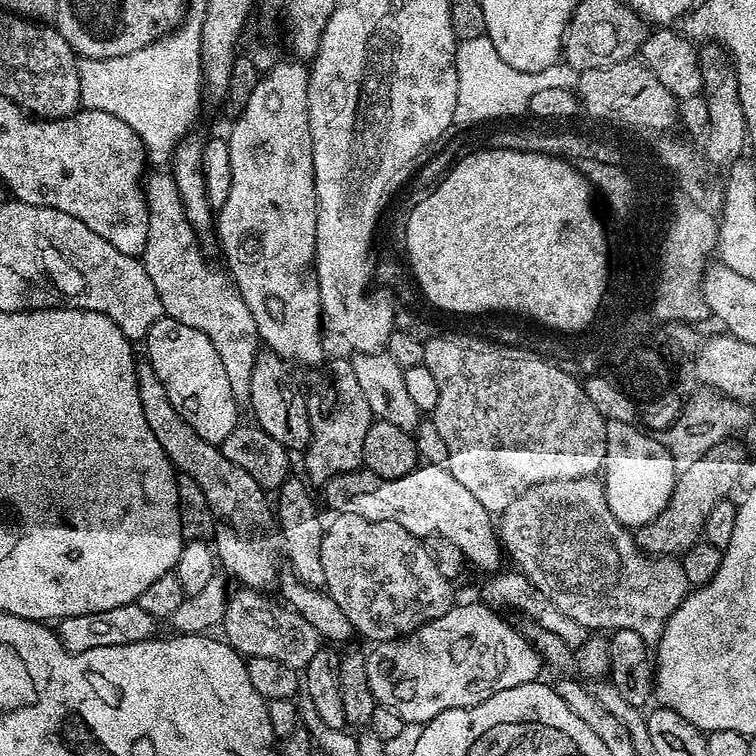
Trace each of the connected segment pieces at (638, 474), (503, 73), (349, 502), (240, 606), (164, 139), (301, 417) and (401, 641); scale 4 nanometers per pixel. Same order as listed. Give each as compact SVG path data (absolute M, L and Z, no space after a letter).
M607 421L602 483L606 502L618 522L622 522L626 528L639 530L662 514L672 498L677 475L676 461L655 435L641 430L632 422Z
M487 35L478 38L462 40L456 46L456 69L458 70L458 102L454 106L454 121L459 124L480 124L483 120L499 121L499 116L516 118L527 109L530 98L539 94L541 90L547 90L549 86L555 88L580 87L580 71L574 66L557 62L541 72L523 72L514 70L494 50Z
M421 463L413 472L402 478L382 478L378 474L367 470L355 472L343 472L341 476L335 476L327 484L323 485L324 500L333 509L333 513L358 514L358 518L366 518L374 522L394 522L402 526L402 530L410 530L410 534L421 538L450 538L458 550L462 550L465 561L469 565L474 564L478 568L495 571L501 567L500 552L502 556L502 543L498 535L497 525L494 523L493 513L486 511L482 502L454 478L443 464Z
M242 586L238 590L229 595L222 625L223 639L230 647L245 658L274 658L297 670L307 668L314 654L322 650L322 637L318 630L310 626L302 614L279 599L271 600L271 595L255 592L253 588Z
M189 11L185 15L181 25L175 32L163 36L160 40L154 41L150 46L146 46L142 50L134 50L134 54L129 56L119 56L118 58L102 58L101 60L89 60L87 58L80 60L80 102L84 108L93 108L94 110L102 110L106 114L114 114L114 118L122 118L122 122L126 122L126 126L130 126L130 130L134 130L142 138L146 156L149 161L152 160L153 165L164 166L172 159L173 152L183 140L189 135L188 132L196 124L196 119L200 116L200 96L202 100L202 89L204 87L204 71L200 65L200 31L202 30L202 22L204 21L203 11Z
M269 348L261 349L254 362L250 378L249 409L254 410L253 418L257 426L270 434L289 449L296 452L305 449L312 437L308 412L307 397L304 390L298 386L287 361L281 359L275 351Z
M487 603L456 604L442 618L398 639L379 641L366 654L367 677L371 692L381 707L394 710L407 722L428 723L448 709L462 709L484 702L494 693L511 687L535 683L544 660L535 645L528 641Z

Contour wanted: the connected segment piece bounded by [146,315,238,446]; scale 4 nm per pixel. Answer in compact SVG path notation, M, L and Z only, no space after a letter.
M163 315L150 326L147 344L146 362L154 370L158 382L162 382L170 406L174 406L206 442L220 446L238 425L238 405L234 390L230 390L230 378L222 366L222 358L218 358L218 350L214 350L210 338L206 338L202 330L194 330L194 326L182 326L182 322Z

